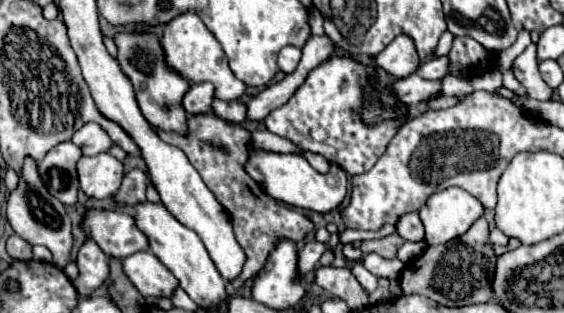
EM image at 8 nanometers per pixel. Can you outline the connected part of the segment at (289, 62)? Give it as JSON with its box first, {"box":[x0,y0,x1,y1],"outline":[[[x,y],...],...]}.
{"box":[279,46,301,74],"outline":[[[283,46],[279,50],[279,68],[285,72],[285,74],[291,74],[297,64],[301,60],[301,48],[295,48],[295,46]]]}

